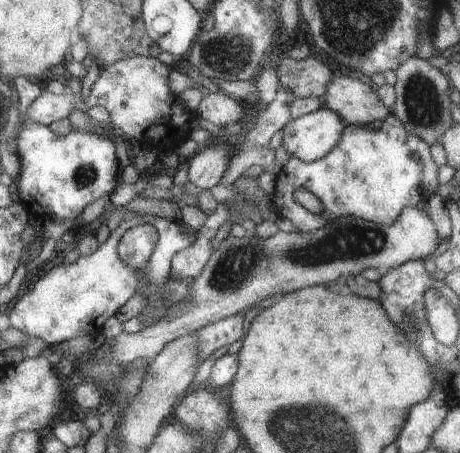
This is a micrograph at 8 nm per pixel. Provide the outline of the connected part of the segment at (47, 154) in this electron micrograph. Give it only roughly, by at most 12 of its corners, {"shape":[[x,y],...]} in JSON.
{"shape":[[26,121],[20,202],[75,220],[116,188],[116,146]]}

